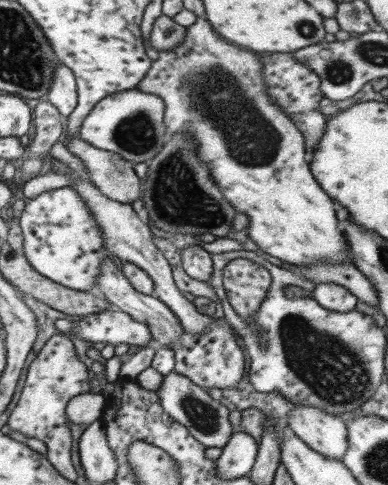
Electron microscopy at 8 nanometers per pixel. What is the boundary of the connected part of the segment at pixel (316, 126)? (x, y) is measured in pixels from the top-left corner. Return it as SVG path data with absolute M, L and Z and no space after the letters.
M312 109L307 113L298 113L289 118L293 125L296 125L298 131L303 136L303 144L305 147L304 157L308 164L311 163L312 153L316 149L316 145L325 135L326 121L319 109Z

